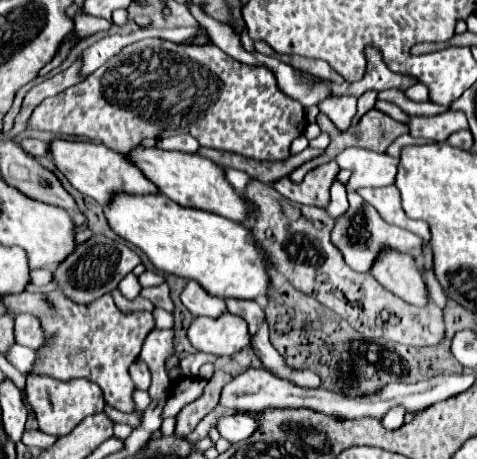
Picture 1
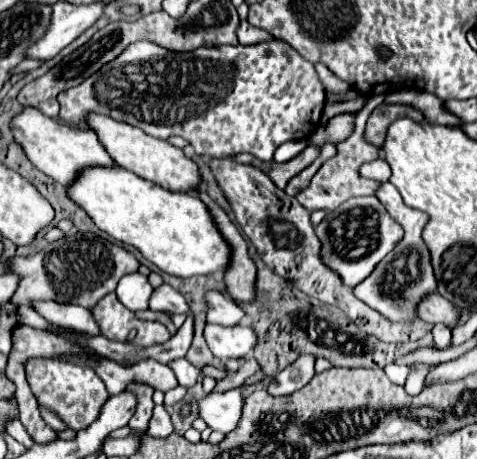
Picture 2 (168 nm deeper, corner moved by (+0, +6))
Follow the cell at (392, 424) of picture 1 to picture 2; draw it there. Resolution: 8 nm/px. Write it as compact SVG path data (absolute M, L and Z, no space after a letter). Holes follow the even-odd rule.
M414 363L414 369L410 371L410 375L408 375L406 383L404 383L404 389L406 389L408 395L418 395L422 391L424 379L430 373L430 369L432 367L428 367L426 363Z

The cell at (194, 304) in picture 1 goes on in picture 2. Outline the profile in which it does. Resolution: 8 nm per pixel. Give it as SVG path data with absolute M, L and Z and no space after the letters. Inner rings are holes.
M218 291L206 293L206 301L208 301L208 323L216 323L224 327L234 327L242 323L244 311L238 305L234 305L234 301L220 295Z

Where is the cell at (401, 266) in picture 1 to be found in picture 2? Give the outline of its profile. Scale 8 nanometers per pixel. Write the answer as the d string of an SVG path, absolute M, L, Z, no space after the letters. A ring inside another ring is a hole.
M434 293L432 297L424 297L424 301L420 303L420 319L430 325L444 323L446 327L454 329L460 319L460 309L444 297L440 297L438 293Z

